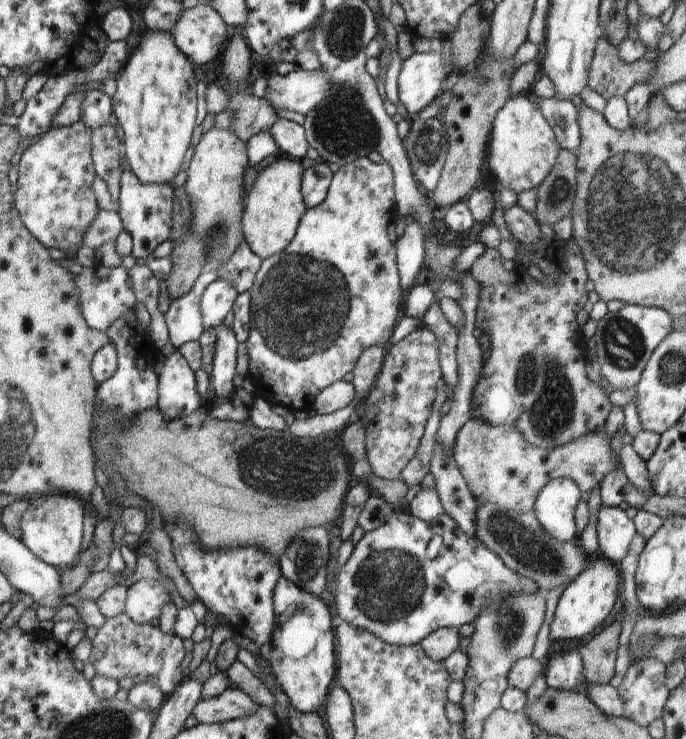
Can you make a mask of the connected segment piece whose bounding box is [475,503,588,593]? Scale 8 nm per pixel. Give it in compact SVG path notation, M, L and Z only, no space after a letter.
M496 504L478 505L476 511L478 537L486 548L495 552L502 562L519 575L535 580L540 590L547 593L561 584L567 586L588 566L588 559L580 543L565 543L550 536L538 522L533 511L508 510Z

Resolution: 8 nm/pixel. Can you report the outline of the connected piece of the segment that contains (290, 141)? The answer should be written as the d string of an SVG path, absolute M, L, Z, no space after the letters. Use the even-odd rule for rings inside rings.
M278 118L269 130L279 152L286 156L304 158L310 147L305 137L304 127L288 119Z

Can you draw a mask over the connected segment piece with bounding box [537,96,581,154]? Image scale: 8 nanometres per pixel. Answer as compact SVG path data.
M558 96L541 97L537 107L554 131L559 146L576 154L581 134L574 104Z

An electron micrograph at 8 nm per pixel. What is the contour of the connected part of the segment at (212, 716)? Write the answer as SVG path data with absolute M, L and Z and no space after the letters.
M229 686L214 699L202 699L193 708L198 723L223 723L250 716L256 710L255 702L236 686Z

